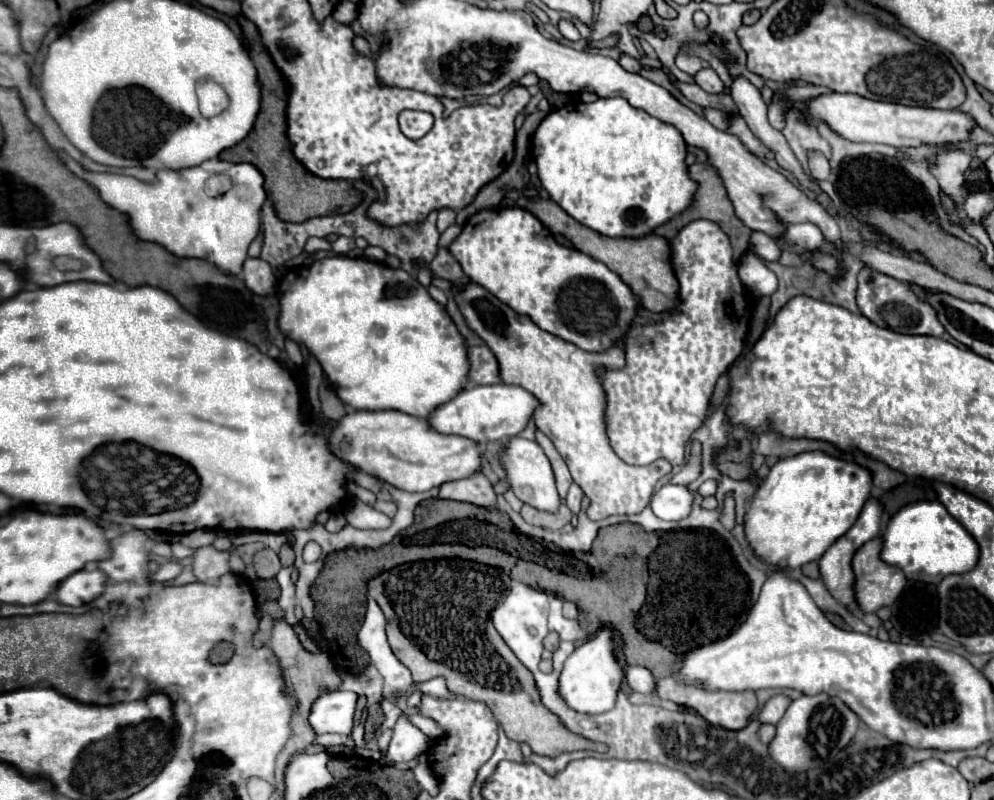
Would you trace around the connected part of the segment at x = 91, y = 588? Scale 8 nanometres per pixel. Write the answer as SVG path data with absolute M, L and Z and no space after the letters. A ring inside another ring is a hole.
M78 570L58 584L54 598L66 606L82 606L102 594L106 576L100 570Z

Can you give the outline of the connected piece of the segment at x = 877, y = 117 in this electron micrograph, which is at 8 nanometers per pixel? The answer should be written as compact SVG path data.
M820 94L814 100L806 100L806 114L814 120L828 124L838 136L850 142L880 142L890 146L944 146L962 142L976 126L974 118L960 110L934 110L934 108L910 108L894 102L868 100L856 94Z

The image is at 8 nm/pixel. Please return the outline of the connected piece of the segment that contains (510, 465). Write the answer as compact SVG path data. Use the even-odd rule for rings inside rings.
M514 436L506 442L502 454L498 456L504 472L506 472L506 480L512 488L512 492L528 506L534 506L538 510L544 512L556 512L558 504L560 504L560 496L556 492L556 484L554 484L554 474L550 468L550 462L546 458L546 454L542 452L542 448L534 442L534 440L526 440L522 436Z

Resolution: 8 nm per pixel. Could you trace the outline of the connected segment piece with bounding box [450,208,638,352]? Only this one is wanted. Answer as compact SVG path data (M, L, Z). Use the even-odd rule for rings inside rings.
M522 208L482 210L474 214L464 224L462 234L450 244L450 252L472 282L484 286L490 294L494 294L518 314L532 318L542 330L560 336L562 340L572 342L588 352L600 352L616 344L616 340L626 334L638 308L636 296L618 274L580 250L560 246L540 220Z

